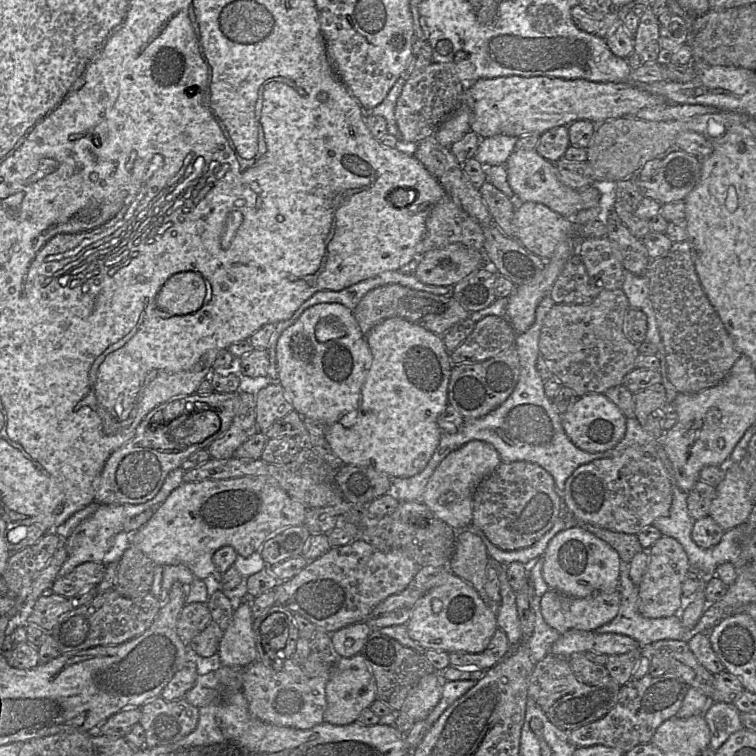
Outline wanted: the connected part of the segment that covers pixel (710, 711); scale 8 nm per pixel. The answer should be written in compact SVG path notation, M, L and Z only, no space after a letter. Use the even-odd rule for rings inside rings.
M710 703L703 713L710 730L709 747L717 751L733 733L743 729L740 711L734 704Z

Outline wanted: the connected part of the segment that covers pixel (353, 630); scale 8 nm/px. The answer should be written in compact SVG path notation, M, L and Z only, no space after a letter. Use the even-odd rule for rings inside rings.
M362 621L330 633L336 657L352 657L360 653L372 629Z

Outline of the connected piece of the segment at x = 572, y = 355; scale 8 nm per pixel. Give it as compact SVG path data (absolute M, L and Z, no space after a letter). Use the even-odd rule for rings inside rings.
M622 289L603 290L589 304L554 304L544 318L539 336L539 352L551 372L578 397L605 393L621 385L640 353L624 331L625 315L630 309Z

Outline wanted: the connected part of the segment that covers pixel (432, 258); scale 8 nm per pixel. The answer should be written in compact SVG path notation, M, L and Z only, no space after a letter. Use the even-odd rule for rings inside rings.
M451 244L420 255L414 275L426 285L453 287L484 265L483 252Z

